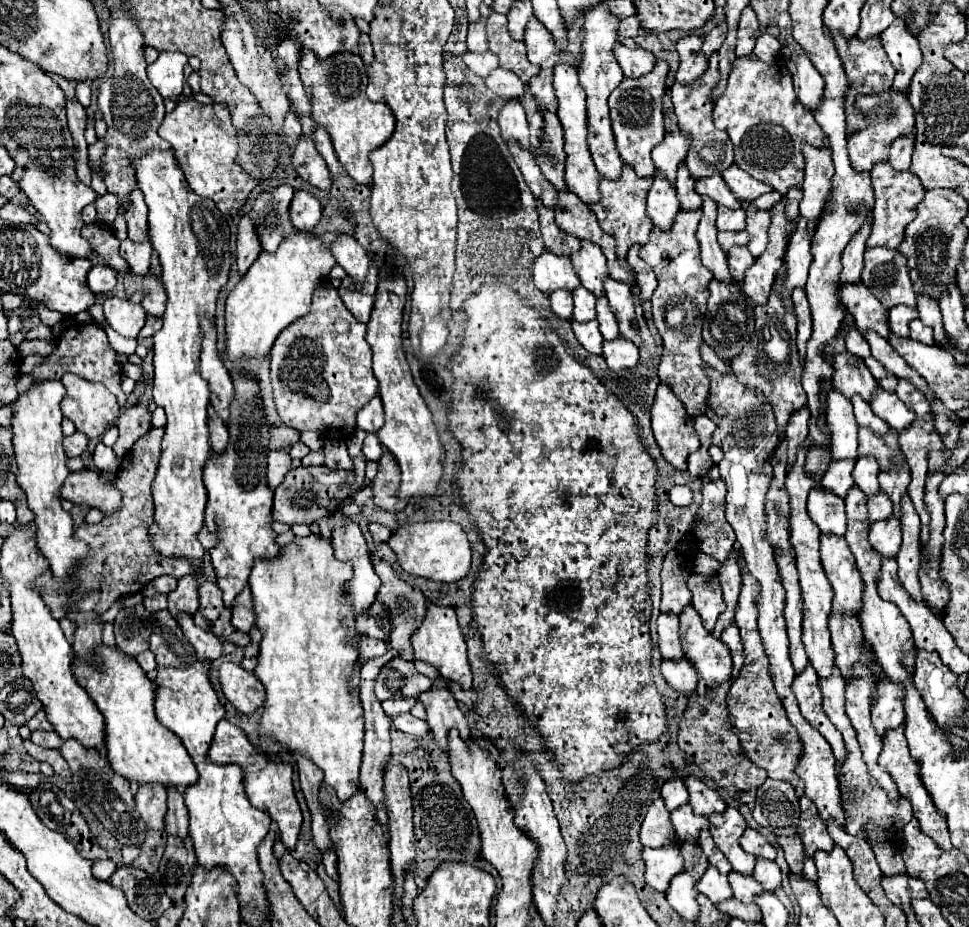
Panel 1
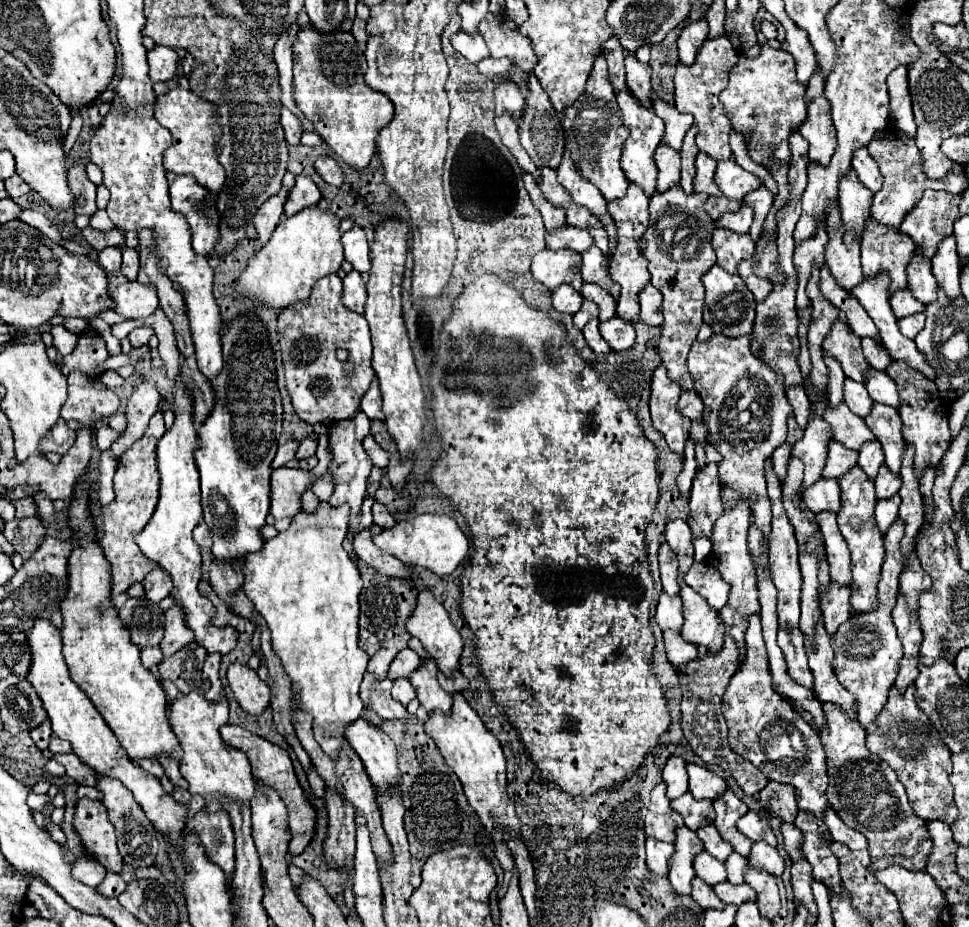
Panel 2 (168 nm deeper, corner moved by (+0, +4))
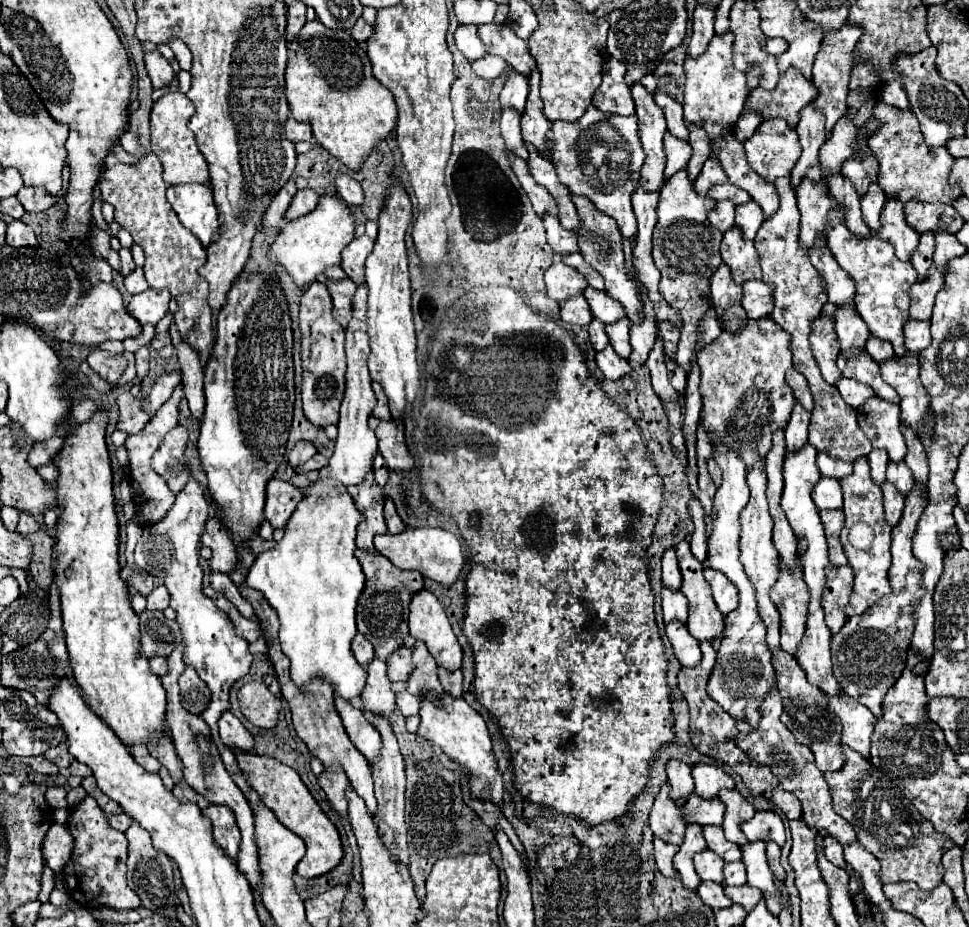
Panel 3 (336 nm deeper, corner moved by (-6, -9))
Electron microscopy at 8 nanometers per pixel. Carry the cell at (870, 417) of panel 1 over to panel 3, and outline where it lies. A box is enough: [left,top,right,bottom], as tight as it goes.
[837,377,875,409]

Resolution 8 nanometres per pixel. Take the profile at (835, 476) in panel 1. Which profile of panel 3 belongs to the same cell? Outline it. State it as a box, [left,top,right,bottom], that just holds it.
[817,453,853,479]

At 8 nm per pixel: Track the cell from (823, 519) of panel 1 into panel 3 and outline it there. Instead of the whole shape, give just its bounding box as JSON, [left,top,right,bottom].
[813,477,843,511]

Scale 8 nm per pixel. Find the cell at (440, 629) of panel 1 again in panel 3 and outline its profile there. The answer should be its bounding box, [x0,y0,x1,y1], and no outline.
[409,589,463,671]

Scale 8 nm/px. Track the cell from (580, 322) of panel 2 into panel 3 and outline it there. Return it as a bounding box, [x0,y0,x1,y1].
[589,319,609,351]

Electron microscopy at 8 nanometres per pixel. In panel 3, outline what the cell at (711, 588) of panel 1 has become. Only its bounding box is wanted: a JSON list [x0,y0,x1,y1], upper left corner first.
[705,569,737,615]

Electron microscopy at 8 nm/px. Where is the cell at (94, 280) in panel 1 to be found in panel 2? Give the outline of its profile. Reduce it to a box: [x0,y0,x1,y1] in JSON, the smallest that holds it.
[99,248,123,272]

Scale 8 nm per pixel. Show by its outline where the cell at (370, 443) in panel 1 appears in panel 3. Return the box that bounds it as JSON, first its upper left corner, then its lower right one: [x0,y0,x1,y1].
[373,453,389,485]

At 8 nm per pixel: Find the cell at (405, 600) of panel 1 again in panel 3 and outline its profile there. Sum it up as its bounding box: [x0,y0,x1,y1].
[347,477,387,551]

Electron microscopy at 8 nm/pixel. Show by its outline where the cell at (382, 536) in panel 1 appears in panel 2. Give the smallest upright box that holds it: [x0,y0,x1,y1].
[373,502,395,528]

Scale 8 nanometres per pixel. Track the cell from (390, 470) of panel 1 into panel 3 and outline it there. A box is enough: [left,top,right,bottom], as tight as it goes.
[369,417,413,471]

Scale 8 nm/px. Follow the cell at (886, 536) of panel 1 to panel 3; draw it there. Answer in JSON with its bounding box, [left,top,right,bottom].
[881,485,905,527]

